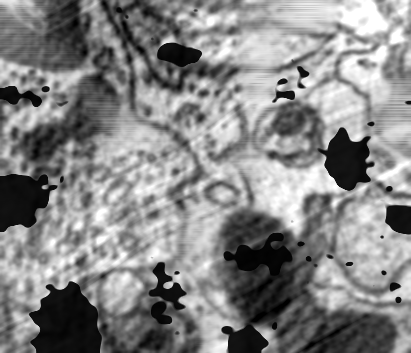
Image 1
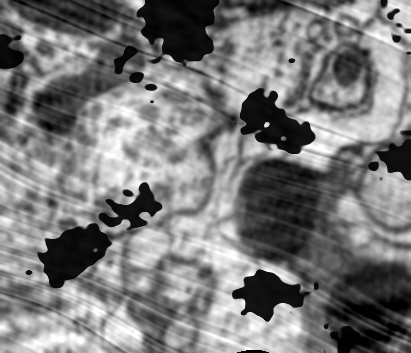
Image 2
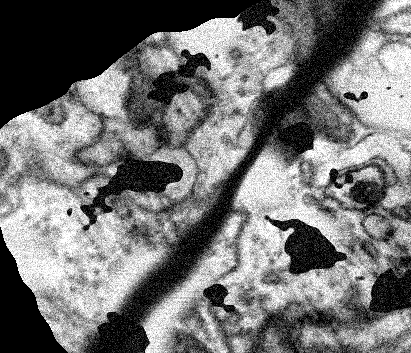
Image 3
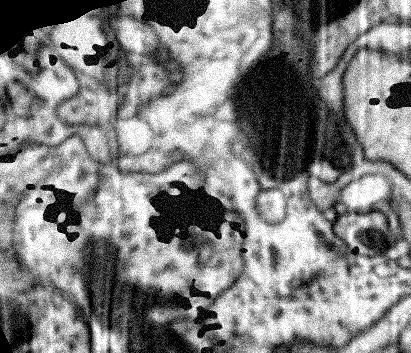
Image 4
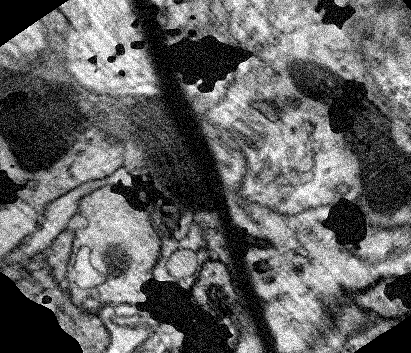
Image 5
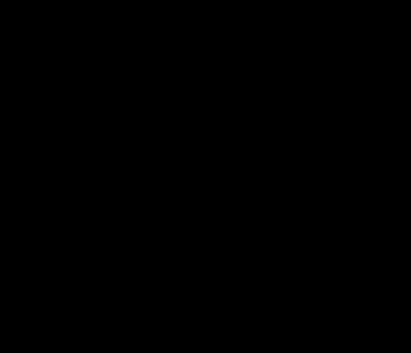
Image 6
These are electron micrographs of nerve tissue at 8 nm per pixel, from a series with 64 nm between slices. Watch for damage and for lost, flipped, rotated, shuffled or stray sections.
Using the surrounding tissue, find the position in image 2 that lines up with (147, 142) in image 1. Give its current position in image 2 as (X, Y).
(182, 84)

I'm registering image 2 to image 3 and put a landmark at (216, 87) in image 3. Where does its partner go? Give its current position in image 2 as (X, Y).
(213, 293)

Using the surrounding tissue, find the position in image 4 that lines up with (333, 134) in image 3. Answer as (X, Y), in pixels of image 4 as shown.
(340, 157)

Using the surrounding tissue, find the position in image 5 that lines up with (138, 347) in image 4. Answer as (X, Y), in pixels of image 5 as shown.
(394, 171)

